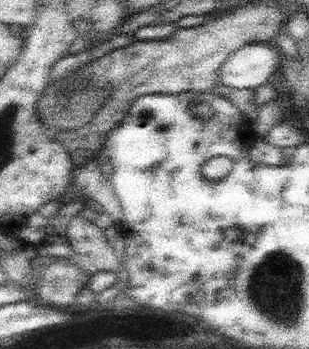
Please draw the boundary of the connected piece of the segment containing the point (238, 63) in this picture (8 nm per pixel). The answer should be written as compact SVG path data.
M256 43L236 50L220 68L221 83L234 89L257 89L279 69L282 52L275 43Z

